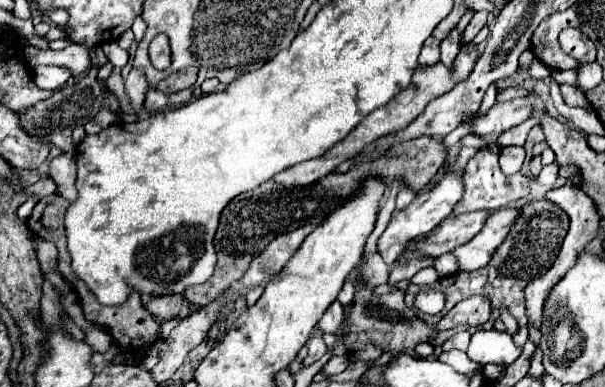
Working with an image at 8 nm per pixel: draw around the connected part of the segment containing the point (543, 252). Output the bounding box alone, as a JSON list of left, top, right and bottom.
[417,199,569,329]

